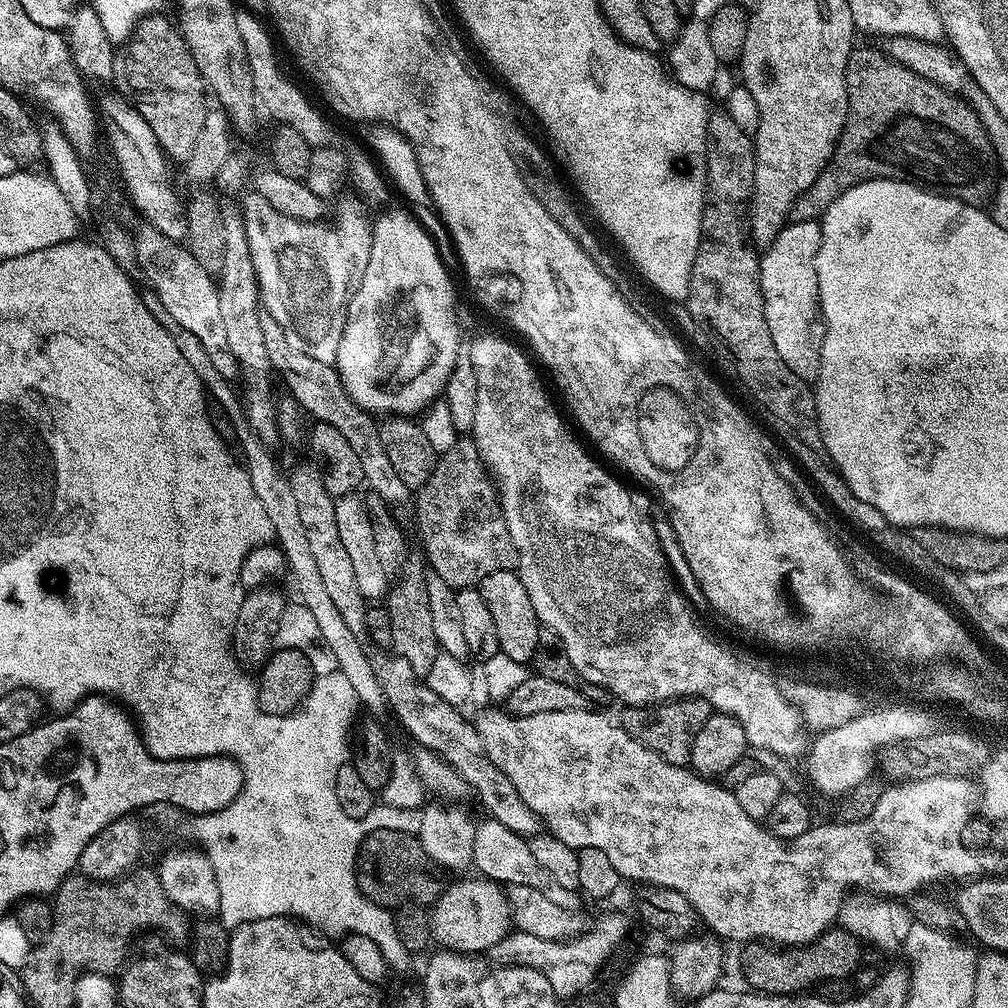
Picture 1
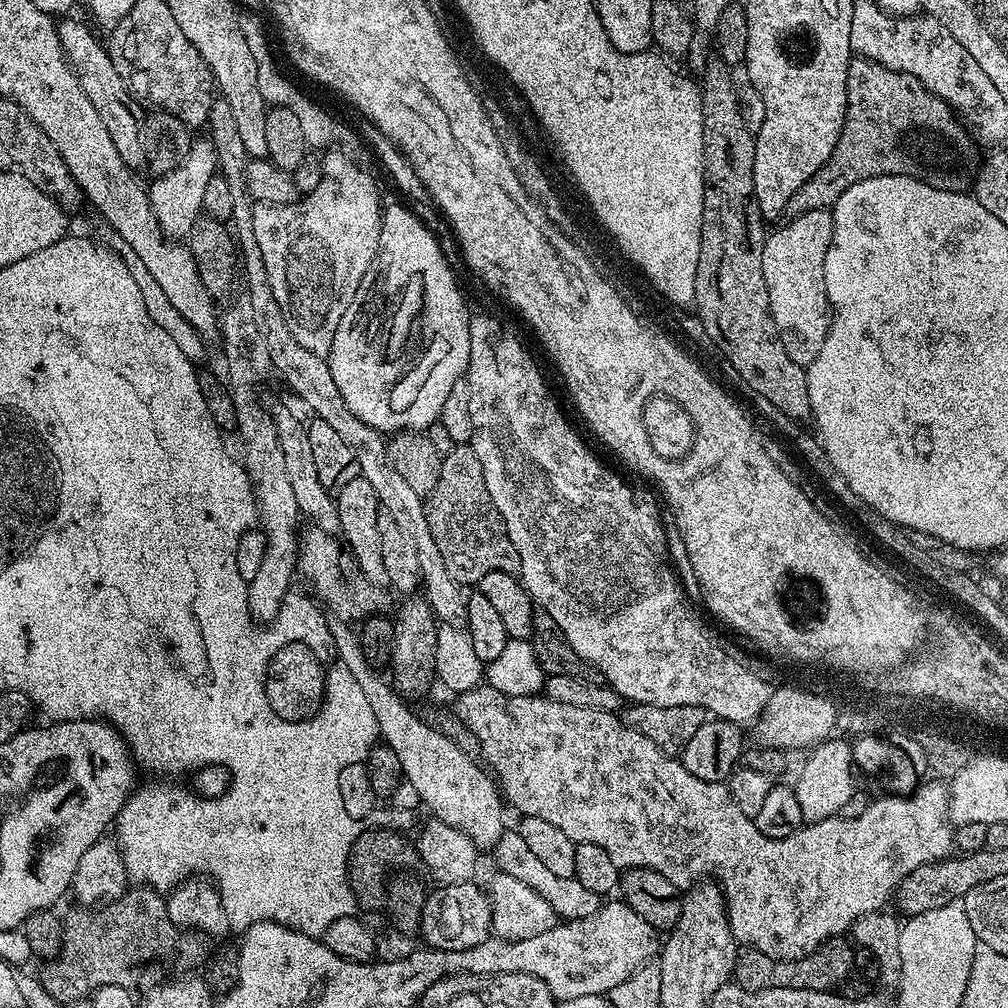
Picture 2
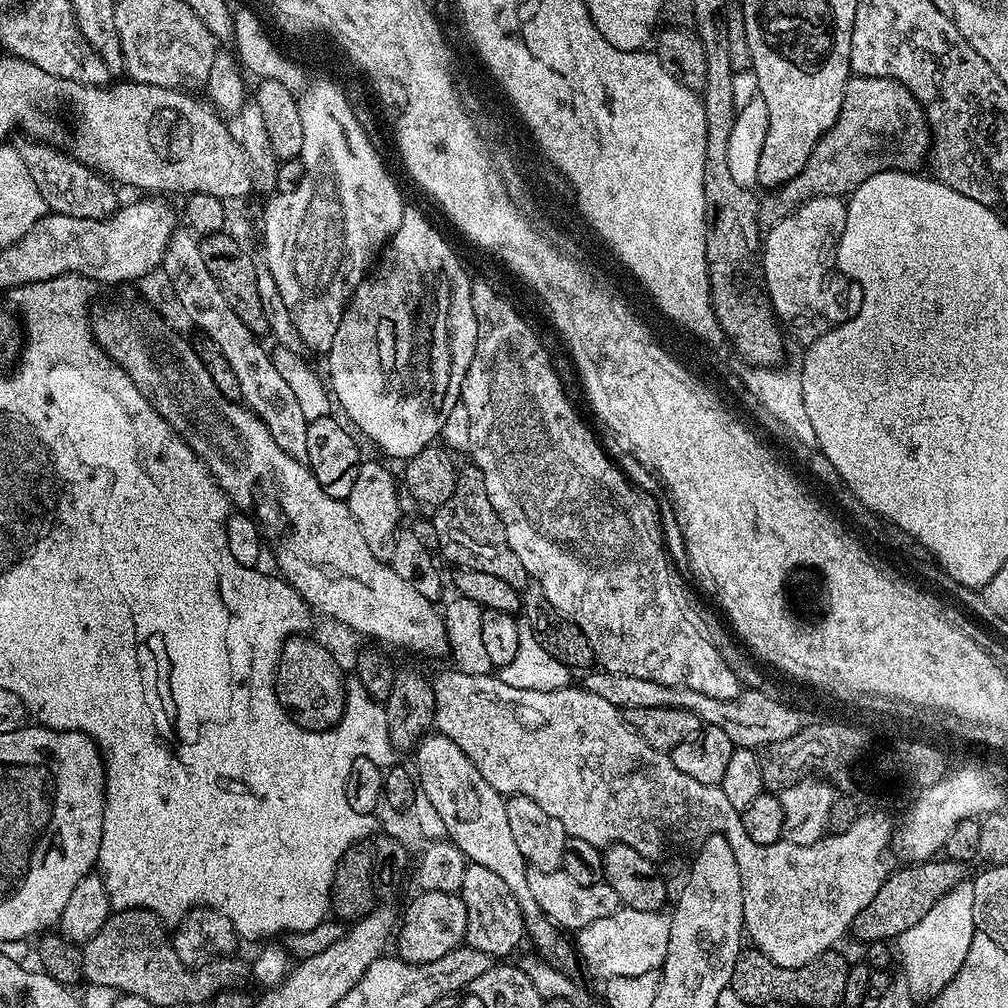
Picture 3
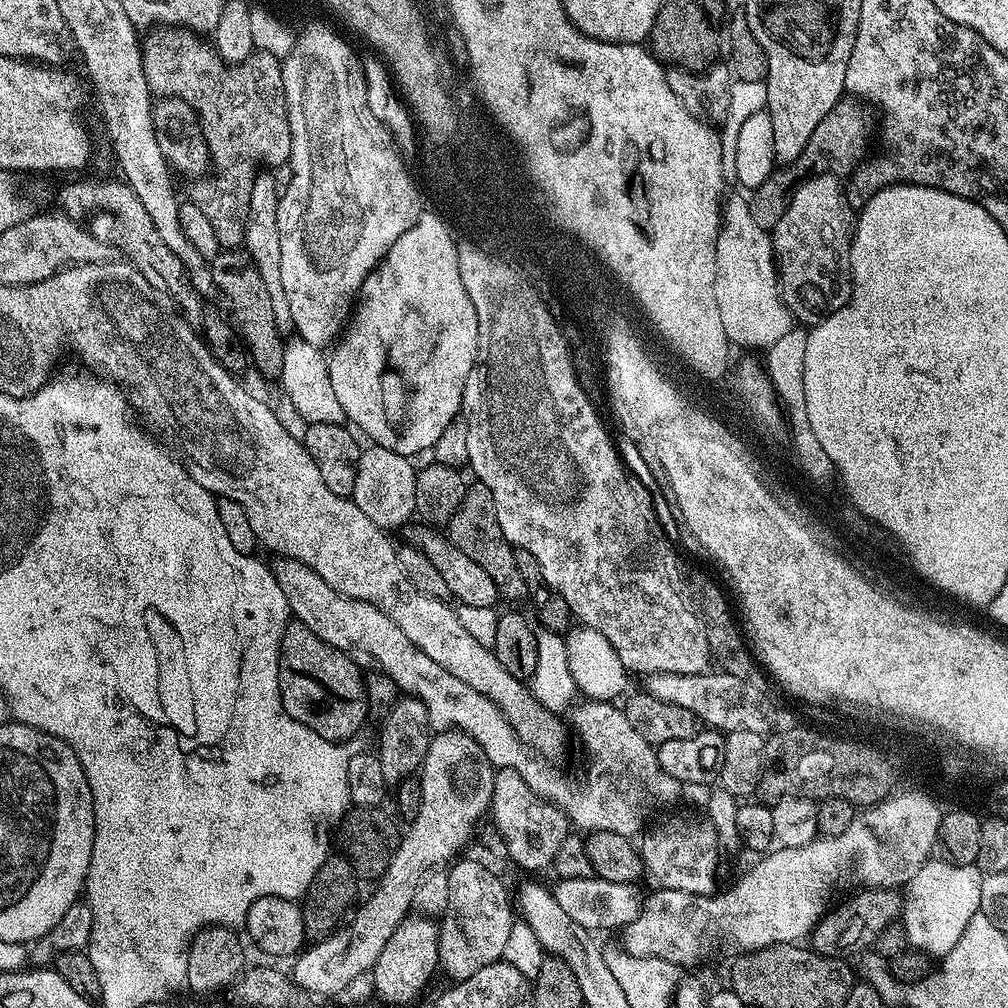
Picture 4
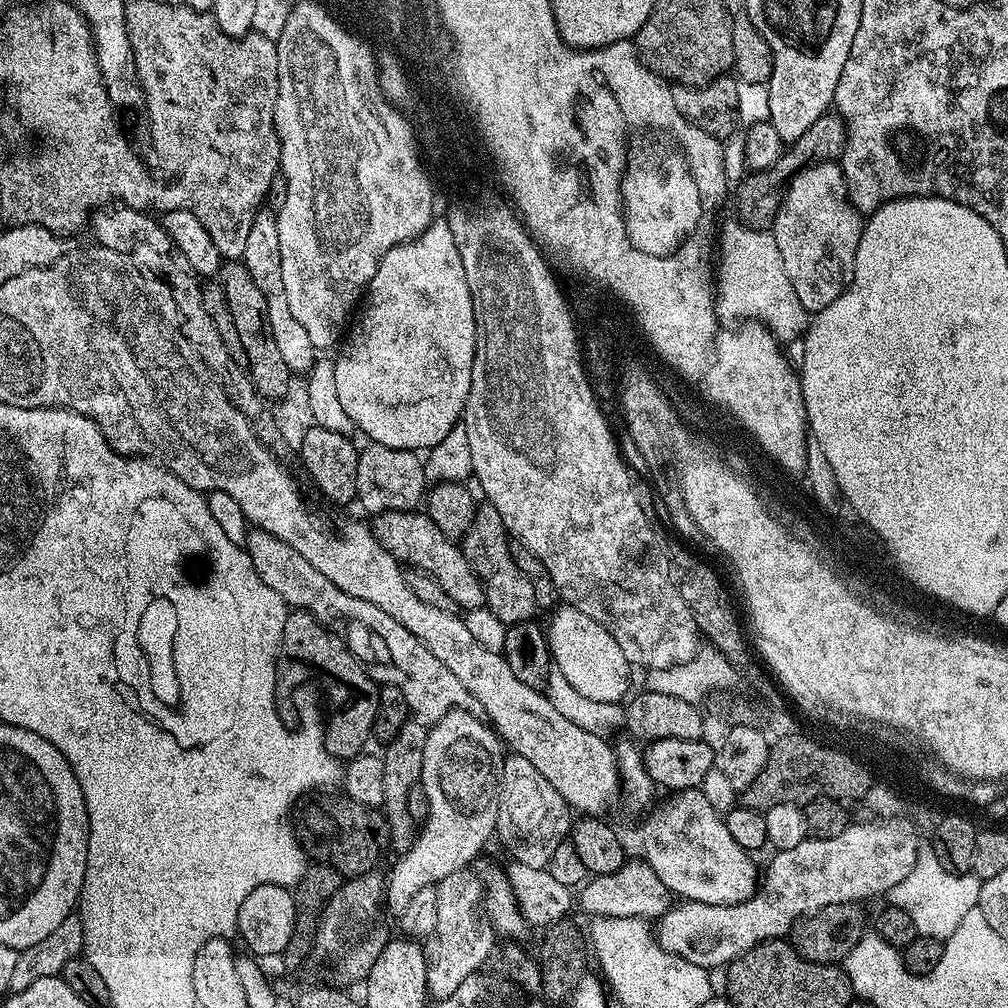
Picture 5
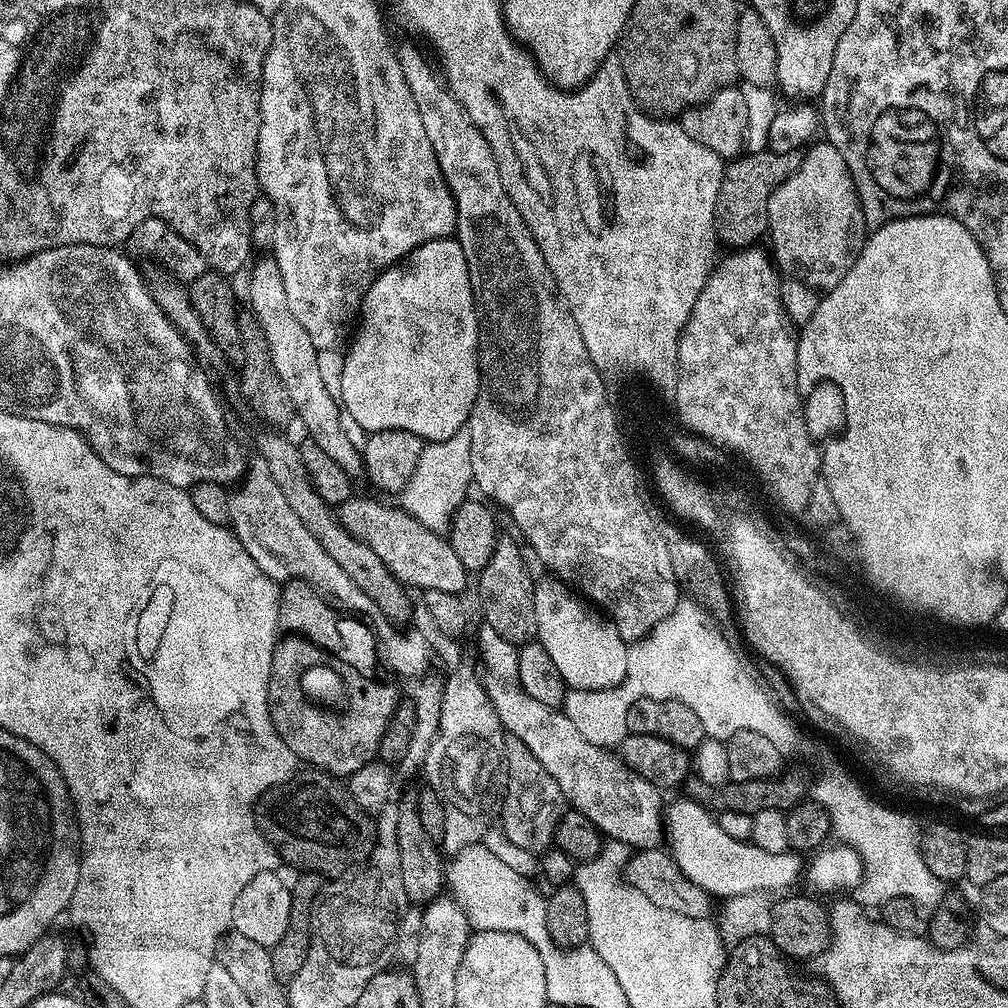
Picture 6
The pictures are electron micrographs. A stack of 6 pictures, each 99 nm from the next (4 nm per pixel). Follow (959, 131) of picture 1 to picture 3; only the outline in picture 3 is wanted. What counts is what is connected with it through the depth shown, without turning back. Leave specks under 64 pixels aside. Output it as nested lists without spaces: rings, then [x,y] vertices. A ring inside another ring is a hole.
[[[849,75],[842,110],[828,133],[806,158],[806,166],[790,182],[759,197],[760,223],[773,228],[811,196],[847,197],[866,178],[883,172],[919,173],[932,146],[932,130],[920,103],[906,86],[890,78]]]

